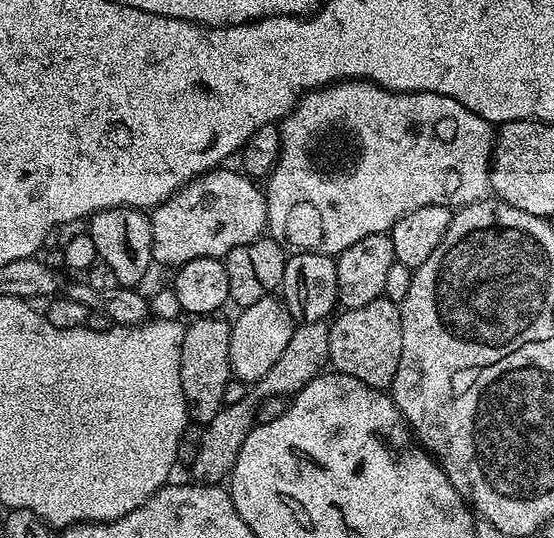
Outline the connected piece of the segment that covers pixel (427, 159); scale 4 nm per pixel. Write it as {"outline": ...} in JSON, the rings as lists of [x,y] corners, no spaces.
{"outline":[[[350,79],[334,83],[326,87],[317,87],[308,92],[289,115],[284,116],[279,124],[280,155],[275,166],[270,171],[267,180],[266,198],[268,201],[268,226],[271,238],[280,243],[302,251],[319,251],[321,255],[336,257],[340,252],[349,249],[356,241],[370,234],[391,232],[393,225],[405,214],[420,206],[443,204],[447,195],[456,195],[464,187],[464,174],[472,167],[472,196],[473,200],[483,199],[490,191],[490,172],[492,170],[492,148],[494,146],[494,127],[482,117],[478,117],[466,105],[454,101],[445,95],[429,91],[388,91],[377,83],[362,79]]]}

